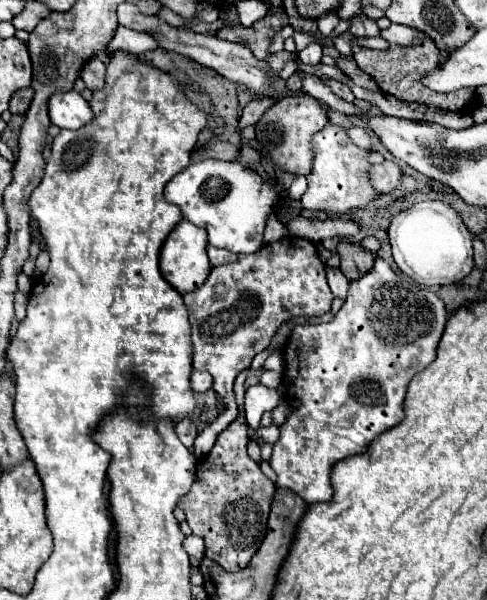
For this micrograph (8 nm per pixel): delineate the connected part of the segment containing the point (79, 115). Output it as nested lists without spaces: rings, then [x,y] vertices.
[[[76,90],[54,94],[48,102],[48,108],[50,108],[50,122],[56,124],[58,128],[76,130],[94,120],[90,104]]]

